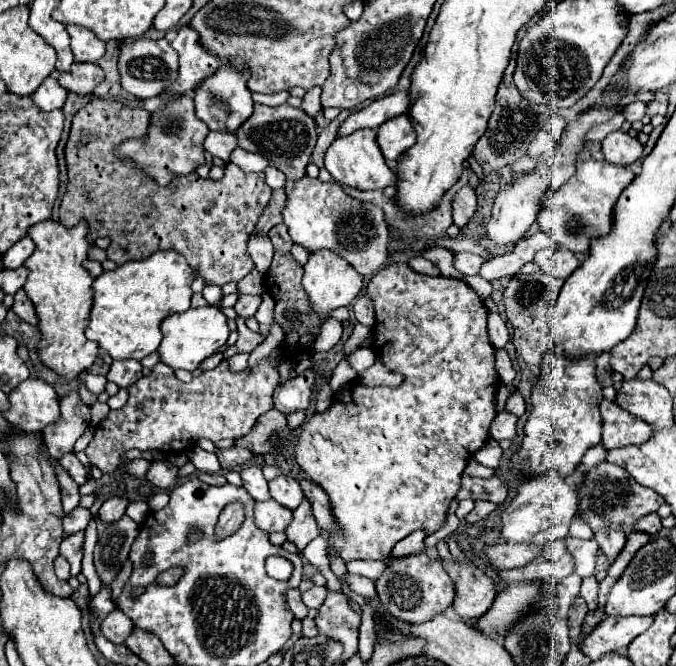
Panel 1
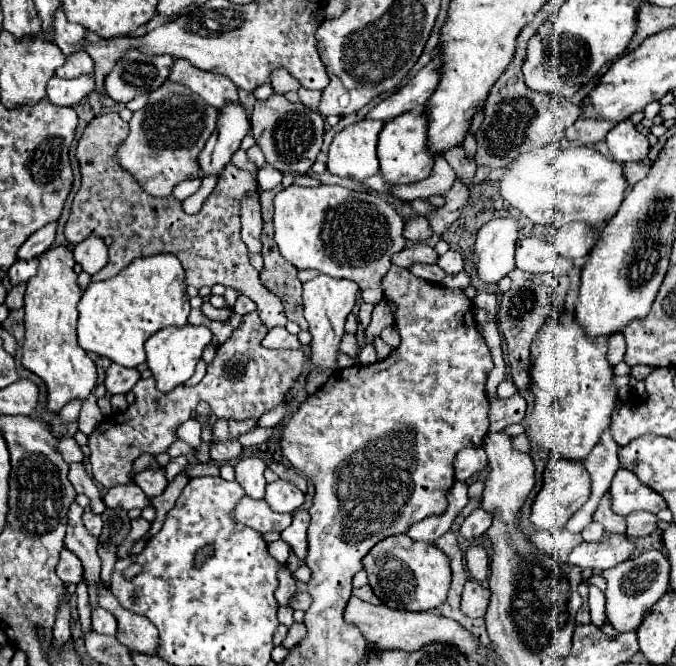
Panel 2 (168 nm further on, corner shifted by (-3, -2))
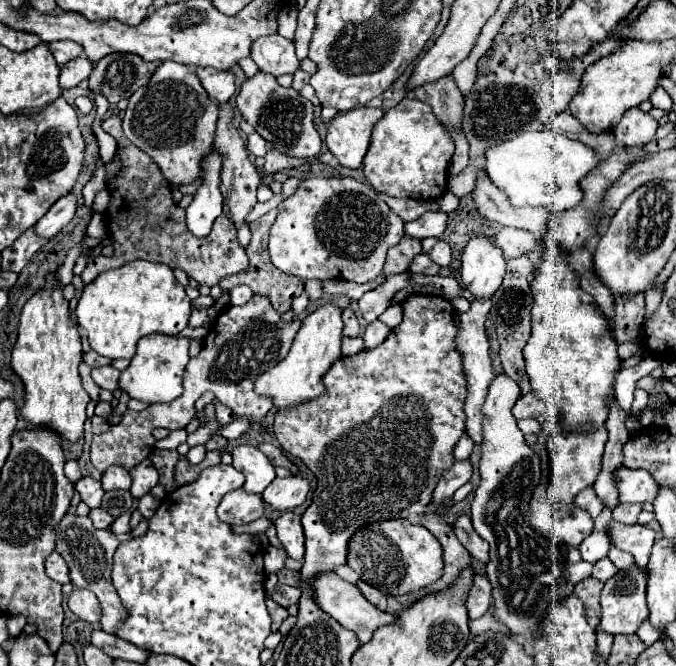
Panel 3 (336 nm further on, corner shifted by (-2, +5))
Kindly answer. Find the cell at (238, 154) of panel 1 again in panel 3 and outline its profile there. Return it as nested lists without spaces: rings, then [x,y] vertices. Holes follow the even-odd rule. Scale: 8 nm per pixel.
[[[258,133],[248,135],[246,147],[248,147],[248,151],[250,151],[254,157],[264,157],[264,155],[266,155],[266,141],[264,141]]]

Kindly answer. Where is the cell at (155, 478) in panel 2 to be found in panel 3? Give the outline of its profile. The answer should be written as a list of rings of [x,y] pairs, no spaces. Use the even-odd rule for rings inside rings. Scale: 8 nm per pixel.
[[[144,459],[140,465],[132,467],[130,475],[132,475],[132,487],[130,487],[132,497],[142,497],[158,483],[158,471],[150,459]]]

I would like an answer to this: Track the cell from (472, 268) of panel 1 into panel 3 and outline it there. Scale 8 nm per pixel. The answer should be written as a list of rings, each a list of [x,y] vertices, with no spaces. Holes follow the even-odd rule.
[[[438,239],[436,245],[432,247],[432,251],[428,255],[440,267],[448,267],[448,263],[450,263],[450,245],[444,239]]]

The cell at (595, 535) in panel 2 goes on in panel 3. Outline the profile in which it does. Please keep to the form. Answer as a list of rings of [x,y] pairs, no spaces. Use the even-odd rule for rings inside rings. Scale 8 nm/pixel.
[[[588,487],[584,489],[584,493],[578,493],[576,495],[576,501],[574,501],[578,507],[586,509],[590,513],[592,519],[596,519],[600,515],[600,511],[604,509],[604,503],[600,501],[600,497],[594,493],[594,487]]]

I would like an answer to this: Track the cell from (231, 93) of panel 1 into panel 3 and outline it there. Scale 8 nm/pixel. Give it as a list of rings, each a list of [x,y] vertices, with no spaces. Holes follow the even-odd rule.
[[[214,149],[204,161],[204,183],[186,209],[186,225],[194,237],[208,237],[208,233],[212,231],[212,223],[222,213],[222,195],[218,189],[220,169],[222,157]]]

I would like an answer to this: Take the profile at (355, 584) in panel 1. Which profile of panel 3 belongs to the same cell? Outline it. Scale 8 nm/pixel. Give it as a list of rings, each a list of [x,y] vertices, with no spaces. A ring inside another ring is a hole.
[[[364,581],[358,583],[358,589],[362,591],[362,595],[364,595],[372,605],[376,605],[376,607],[382,609],[382,611],[386,611],[386,595],[384,595],[384,593],[380,593],[378,589],[370,587],[370,585],[364,583]]]

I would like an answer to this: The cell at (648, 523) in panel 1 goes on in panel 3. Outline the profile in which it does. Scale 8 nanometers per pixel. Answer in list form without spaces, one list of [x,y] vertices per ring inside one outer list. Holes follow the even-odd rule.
[[[618,503],[612,509],[612,517],[614,517],[614,521],[620,521],[624,525],[634,525],[640,511],[642,511],[642,505],[638,505],[638,503]]]

